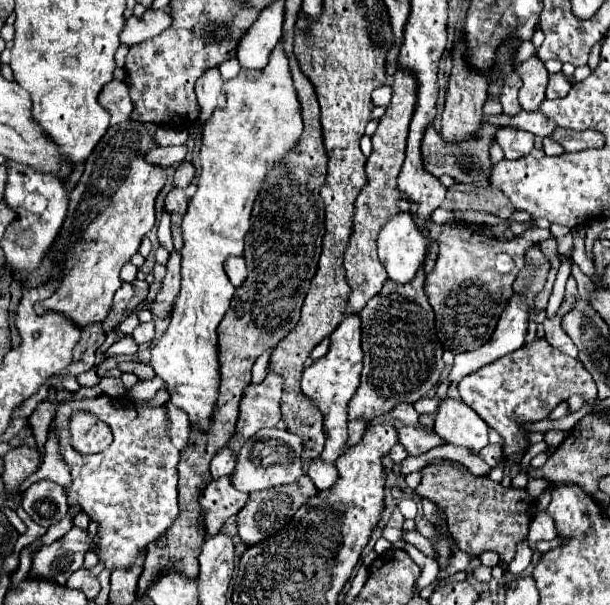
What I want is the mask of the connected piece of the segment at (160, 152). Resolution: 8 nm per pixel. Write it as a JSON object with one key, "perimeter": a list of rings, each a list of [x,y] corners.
{"perimeter":[[[179,145],[179,147],[153,147],[145,153],[145,161],[151,165],[161,165],[161,167],[171,167],[175,163],[181,163],[185,159],[187,147]]]}

